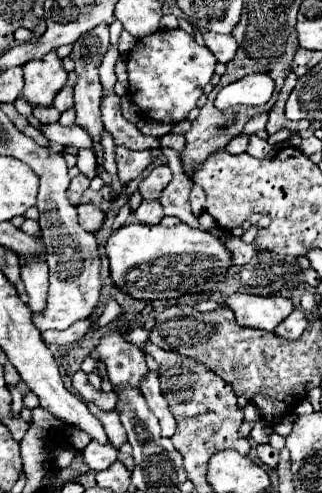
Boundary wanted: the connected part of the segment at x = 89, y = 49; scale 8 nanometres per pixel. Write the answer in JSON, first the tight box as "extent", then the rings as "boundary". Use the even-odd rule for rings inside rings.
{"extent":[70,23,110,145],"boundary":[[[102,23],[98,27],[94,27],[92,31],[84,33],[78,37],[78,41],[72,45],[72,53],[70,59],[74,61],[74,73],[76,73],[76,85],[74,85],[74,109],[76,109],[76,123],[82,129],[88,129],[88,133],[92,133],[92,139],[96,141],[96,145],[100,145],[100,131],[102,121],[100,121],[100,101],[102,101],[102,85],[98,79],[98,67],[106,55],[106,51],[110,49],[110,41],[108,41],[108,25]]]}

